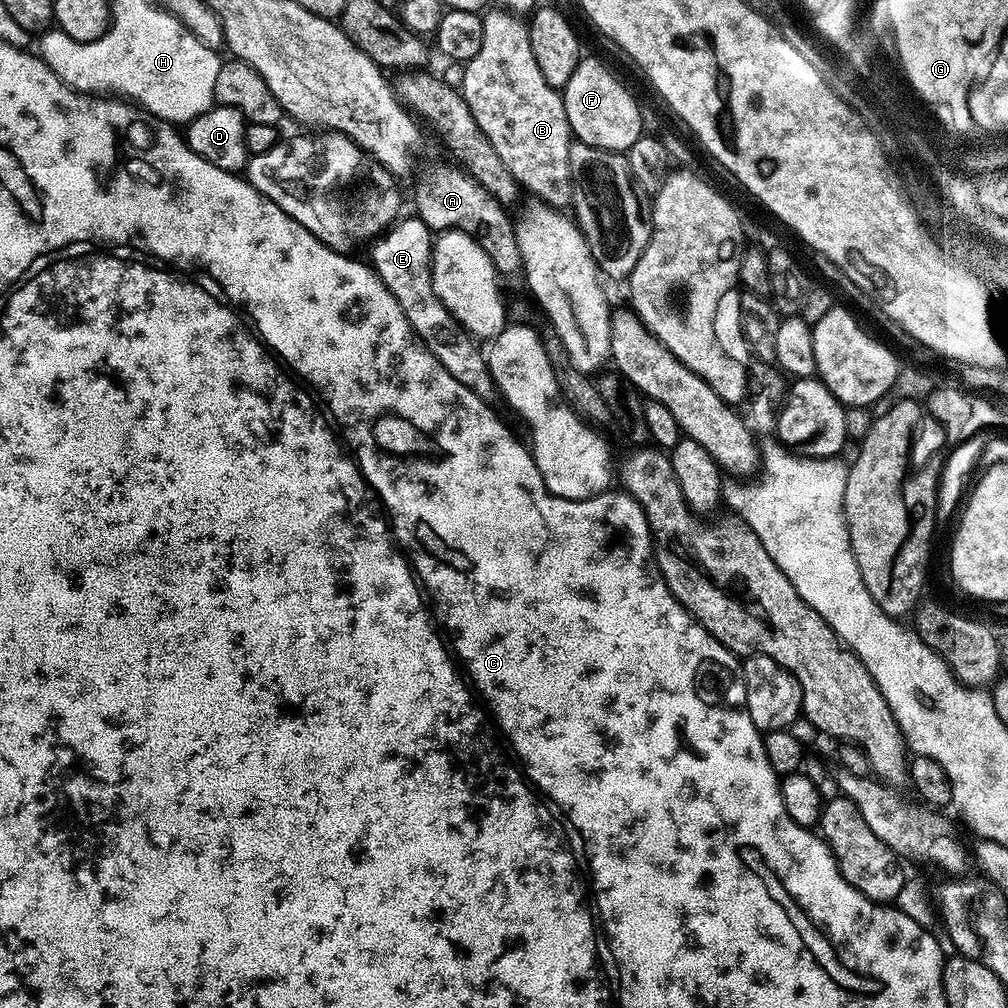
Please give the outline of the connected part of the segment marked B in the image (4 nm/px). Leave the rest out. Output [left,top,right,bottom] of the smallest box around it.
[458,49,575,210]

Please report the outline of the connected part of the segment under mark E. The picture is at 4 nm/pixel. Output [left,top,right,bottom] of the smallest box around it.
[370,218,494,398]

